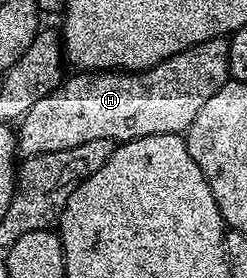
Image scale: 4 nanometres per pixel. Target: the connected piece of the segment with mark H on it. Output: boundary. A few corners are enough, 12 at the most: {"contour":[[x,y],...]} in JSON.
{"contour":[[218,36],[83,70],[18,121],[20,157],[186,133],[228,83]]}

